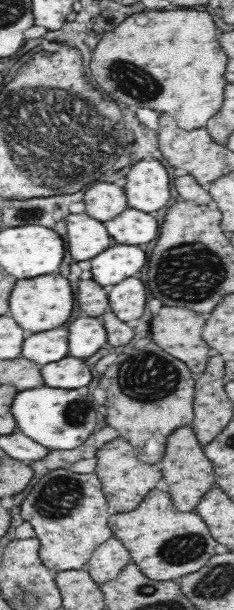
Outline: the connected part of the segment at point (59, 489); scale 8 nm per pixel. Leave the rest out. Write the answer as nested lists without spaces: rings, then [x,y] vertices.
[[[54,469],[43,475],[20,505],[20,519],[31,523],[41,541],[38,556],[53,572],[83,570],[101,543],[114,537],[108,524],[111,509],[95,473]]]

